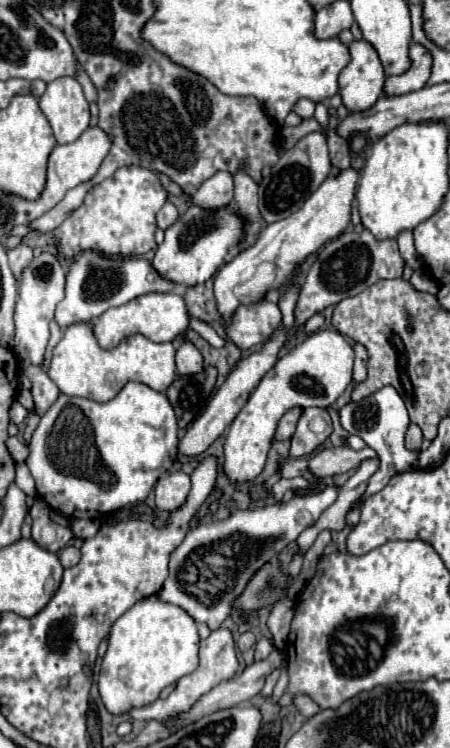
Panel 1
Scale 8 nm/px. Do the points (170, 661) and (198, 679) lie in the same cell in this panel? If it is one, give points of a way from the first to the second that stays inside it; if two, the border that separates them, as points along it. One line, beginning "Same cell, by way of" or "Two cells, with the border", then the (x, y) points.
Two cells, with the border (176, 683), (178, 679), (197, 669), (200, 641), (202, 640)

